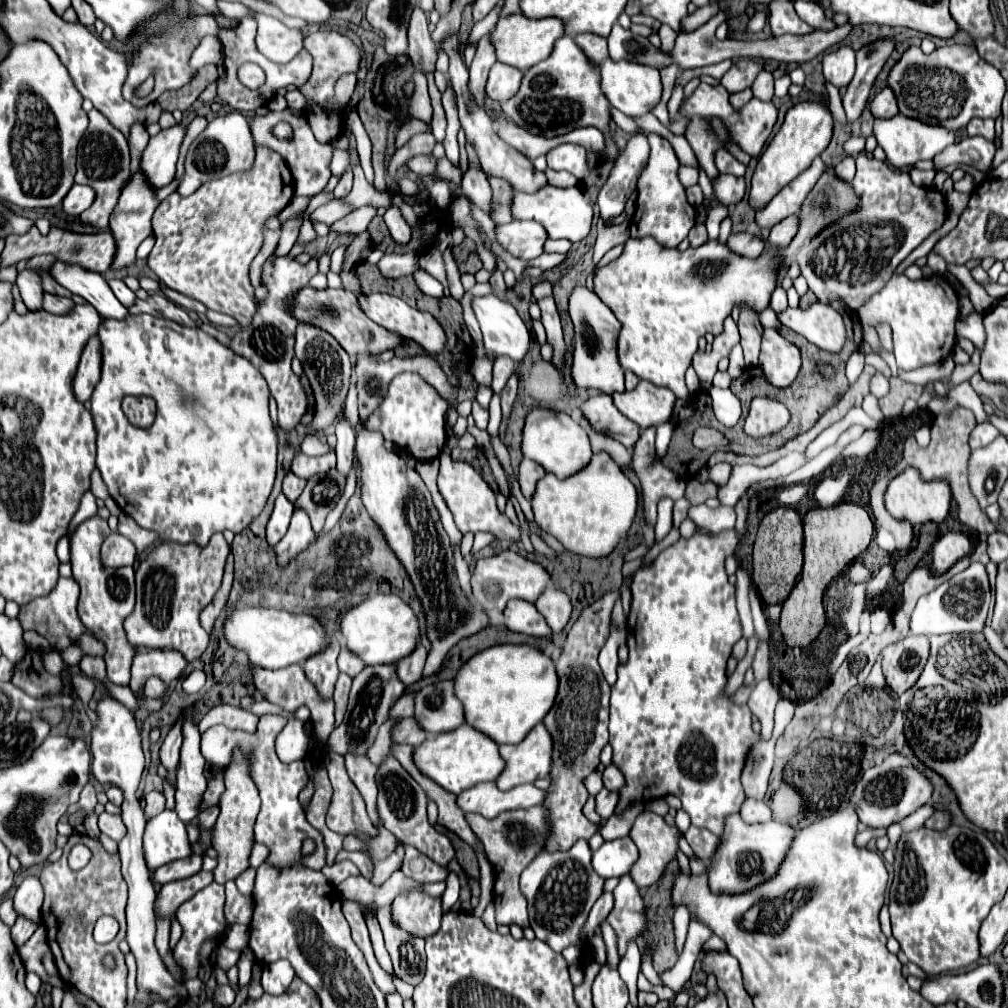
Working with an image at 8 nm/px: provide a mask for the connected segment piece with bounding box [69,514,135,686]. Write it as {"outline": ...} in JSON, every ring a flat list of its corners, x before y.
{"outline":[[97,514,81,522,75,532,69,536,71,542,71,566,73,578,81,588,79,596,79,618,93,632,95,638,105,642,107,654,107,678,113,684,129,686,131,678,131,660,135,656,135,648,129,646,123,630,123,618,133,612,135,604,135,578,133,568,105,568,100,560,100,549,105,534,111,534,107,520]]}

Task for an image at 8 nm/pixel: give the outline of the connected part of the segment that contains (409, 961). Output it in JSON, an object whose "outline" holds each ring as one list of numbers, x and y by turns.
{"outline":[[391,906,377,908,377,918,379,918,381,930,383,930,383,936,385,936,385,946,391,954,391,960,393,960,395,974,401,980,415,986,423,978,423,972,425,972,423,970,425,968,423,940,405,932,401,926,393,924]]}

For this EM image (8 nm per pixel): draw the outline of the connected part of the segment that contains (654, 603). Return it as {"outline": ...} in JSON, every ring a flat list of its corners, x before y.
{"outline":[[723,530,719,534,703,534,697,532,691,538,679,538,673,546,665,548,657,560,649,566,641,566,633,578,631,584,631,609,627,618,627,646,629,646,629,658,627,662,619,664,617,668,617,682,613,684,610,695,609,707,609,744,613,746,613,766,621,770,625,776,625,786,619,790,619,804,615,814,623,814,633,802,649,802,657,798,665,798,669,794,677,796,683,802,683,810,691,816,691,824,697,828,705,828,713,832,715,836,723,834,725,828,725,818,729,814,737,814,747,800,743,786,741,786,741,770,745,768,745,760,753,744,759,742,759,734,753,732,751,728,751,710,747,706,737,706,731,702,731,696,725,694,727,686,727,660,731,656,733,644,743,636,741,622,739,622,739,612,735,608,735,586,729,584,727,572,725,572,725,558,735,554,735,548,739,544,739,534,737,530]]}

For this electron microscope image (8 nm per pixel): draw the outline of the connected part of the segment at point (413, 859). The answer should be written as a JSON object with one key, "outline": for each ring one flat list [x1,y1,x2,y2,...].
{"outline":[[407,846,407,856,405,856,405,864,401,870,405,872,405,876,415,878,419,882,441,882,441,880,447,880,447,874,449,874,447,868,437,866,413,846]]}

